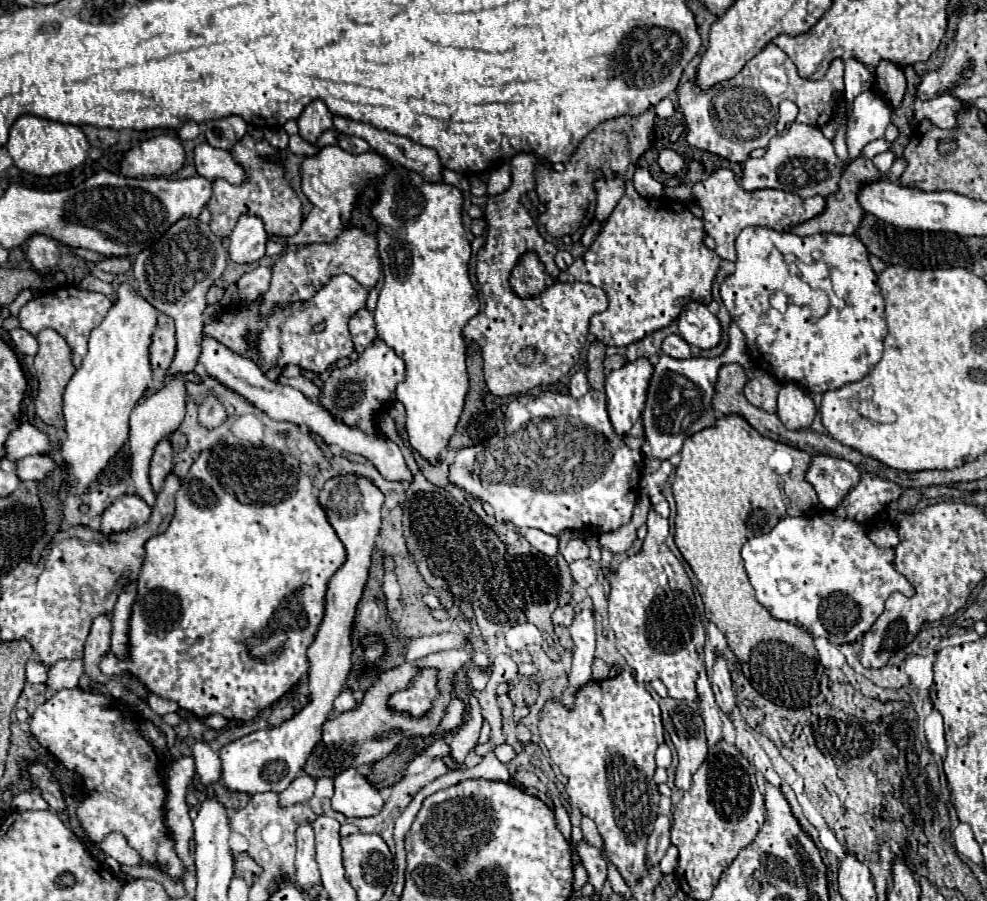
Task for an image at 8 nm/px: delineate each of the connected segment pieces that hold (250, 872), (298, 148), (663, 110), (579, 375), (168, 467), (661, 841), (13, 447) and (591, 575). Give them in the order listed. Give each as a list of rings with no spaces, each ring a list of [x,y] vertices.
[[[242,854],[236,862],[234,862],[234,874],[244,878],[248,884],[252,884],[252,880],[260,874],[260,866],[254,860],[248,860],[246,854]]]
[[[294,134],[294,136],[290,136],[290,150],[292,150],[294,154],[298,154],[298,156],[310,156],[310,154],[314,154],[318,148],[316,148],[314,144],[308,144],[306,140],[302,140],[298,134]]]
[[[664,98],[660,104],[654,106],[654,110],[656,110],[658,118],[670,118],[674,114],[674,104],[670,98]]]
[[[576,372],[576,374],[572,376],[572,380],[570,380],[570,394],[572,394],[574,398],[580,398],[580,396],[584,396],[588,390],[590,390],[590,384],[588,384],[588,380],[586,380],[586,374],[584,374],[584,372]]]
[[[162,440],[156,446],[152,462],[150,462],[150,484],[156,494],[162,490],[164,478],[172,472],[172,466],[174,466],[172,464],[172,446],[168,440]]]
[[[660,814],[654,822],[654,830],[648,838],[648,848],[646,848],[648,850],[648,860],[652,864],[660,862],[664,852],[668,850],[668,846],[670,846],[670,820]]]
[[[22,422],[20,428],[12,432],[12,436],[8,436],[6,458],[20,460],[32,454],[48,454],[50,450],[52,450],[50,438],[30,422]]]
[[[590,558],[586,560],[574,560],[570,562],[570,572],[572,572],[572,578],[576,584],[580,584],[582,588],[588,588],[590,584],[596,582],[596,576],[598,576],[598,564]]]

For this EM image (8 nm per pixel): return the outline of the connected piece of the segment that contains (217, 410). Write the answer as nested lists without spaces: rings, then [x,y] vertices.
[[[210,394],[198,410],[198,420],[202,422],[202,426],[206,428],[216,428],[226,420],[226,408],[222,406],[222,402],[216,398],[216,394]]]

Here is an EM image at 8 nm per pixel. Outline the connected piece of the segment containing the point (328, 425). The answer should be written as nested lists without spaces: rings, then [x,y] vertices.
[[[204,336],[204,342],[202,342],[202,354],[198,358],[198,362],[204,364],[206,372],[216,378],[222,386],[238,392],[240,396],[244,396],[250,404],[254,404],[258,410],[262,410],[266,416],[274,418],[274,420],[286,420],[286,422],[292,422],[292,424],[298,424],[298,426],[308,426],[310,432],[318,434],[324,438],[326,444],[336,444],[340,446],[344,452],[350,452],[350,454],[362,454],[364,458],[368,458],[376,468],[378,472],[386,478],[386,480],[400,480],[400,482],[410,482],[412,480],[412,474],[404,462],[404,456],[400,452],[400,448],[388,440],[388,438],[382,438],[382,436],[370,436],[370,434],[364,434],[360,428],[354,428],[354,426],[348,426],[344,424],[340,418],[332,416],[320,402],[316,400],[310,400],[306,398],[300,390],[296,388],[290,388],[290,386],[284,386],[284,384],[278,384],[278,382],[272,382],[268,380],[262,370],[250,360],[250,358],[244,358],[236,352],[232,352],[230,348],[226,348],[224,344],[216,342],[214,338],[210,336]]]

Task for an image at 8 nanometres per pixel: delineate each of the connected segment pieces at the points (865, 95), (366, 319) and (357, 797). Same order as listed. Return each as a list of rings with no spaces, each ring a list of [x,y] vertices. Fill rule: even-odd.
[[[862,92],[854,100],[852,120],[848,122],[848,132],[846,132],[850,162],[854,162],[860,156],[862,148],[868,142],[884,136],[890,124],[890,114],[892,114],[890,106],[872,92]]]
[[[362,308],[358,310],[352,318],[350,318],[350,334],[354,340],[354,350],[358,354],[364,352],[364,348],[368,344],[372,344],[372,340],[376,338],[376,324],[374,324],[374,316]]]
[[[348,768],[334,778],[334,798],[332,808],[344,816],[376,816],[384,804],[380,792],[374,784],[362,776],[356,768]]]

